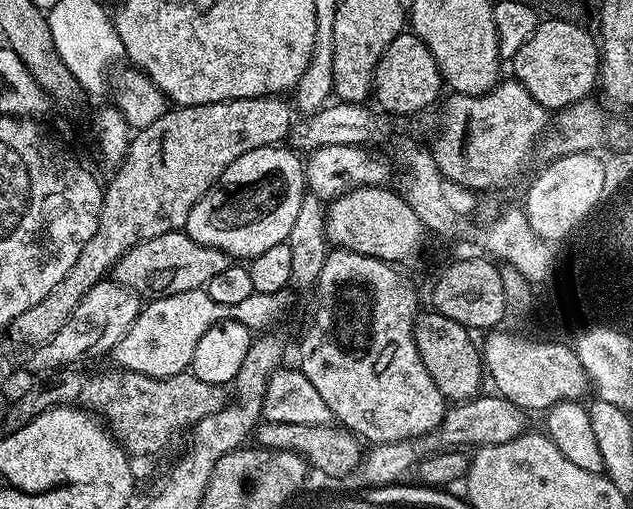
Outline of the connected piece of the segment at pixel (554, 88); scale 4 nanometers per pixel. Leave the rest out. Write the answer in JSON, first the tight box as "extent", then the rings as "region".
{"extent":[514,18,601,112],"region":[[[563,18],[540,21],[539,27],[521,44],[516,52],[514,81],[529,88],[529,96],[537,100],[549,112],[558,112],[582,98],[588,97],[596,89],[599,80],[601,55],[596,35],[575,22]]]}

